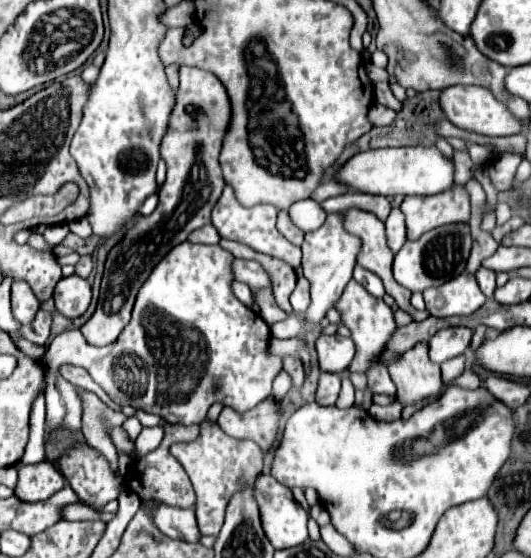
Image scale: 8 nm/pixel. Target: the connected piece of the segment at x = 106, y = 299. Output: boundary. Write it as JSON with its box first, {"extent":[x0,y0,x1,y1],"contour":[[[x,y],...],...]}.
{"extent":[81,65,231,347],"contour":[[[182,65],[175,107],[171,111],[167,135],[163,135],[161,143],[161,157],[167,161],[167,179],[159,191],[159,205],[149,217],[139,217],[121,243],[111,249],[105,263],[97,309],[81,327],[87,343],[97,347],[113,343],[129,323],[135,295],[153,267],[167,255],[167,251],[183,243],[191,231],[211,223],[211,209],[225,187],[219,167],[219,151],[229,119],[231,105],[221,81],[209,71]]]}

